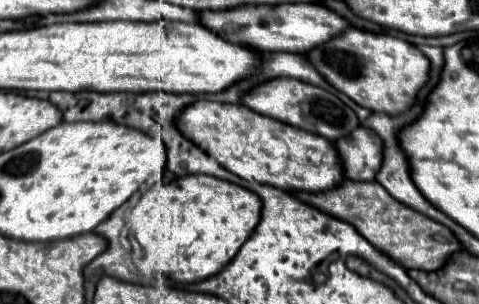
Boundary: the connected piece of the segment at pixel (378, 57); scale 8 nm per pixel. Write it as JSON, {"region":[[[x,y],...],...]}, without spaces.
{"region":[[[358,28],[342,30],[328,42],[304,52],[304,56],[320,76],[324,76],[336,90],[352,98],[356,104],[372,112],[388,114],[398,114],[414,102],[416,92],[428,80],[430,68],[428,58],[406,40]]]}

